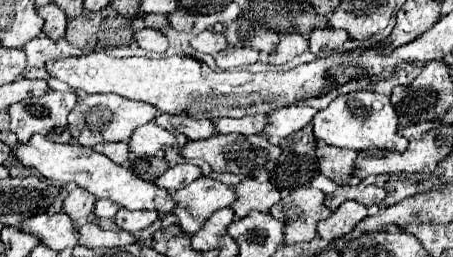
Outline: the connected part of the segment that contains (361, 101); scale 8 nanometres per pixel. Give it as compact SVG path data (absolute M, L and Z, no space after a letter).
M352 91L338 95L326 109L318 111L312 119L312 129L316 139L322 139L334 147L344 149L406 149L406 139L398 135L398 115L394 113L390 99L374 91Z

